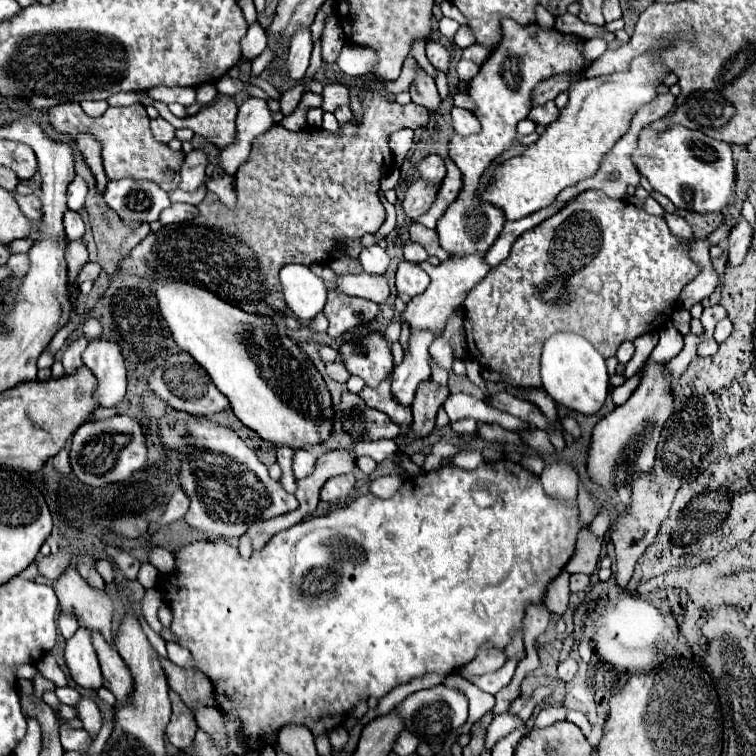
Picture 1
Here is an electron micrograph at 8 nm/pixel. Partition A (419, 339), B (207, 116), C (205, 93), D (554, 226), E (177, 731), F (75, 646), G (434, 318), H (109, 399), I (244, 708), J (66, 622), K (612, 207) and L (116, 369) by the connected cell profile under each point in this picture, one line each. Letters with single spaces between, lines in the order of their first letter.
A
B
C
D K
E
F
G
H L
I
J

